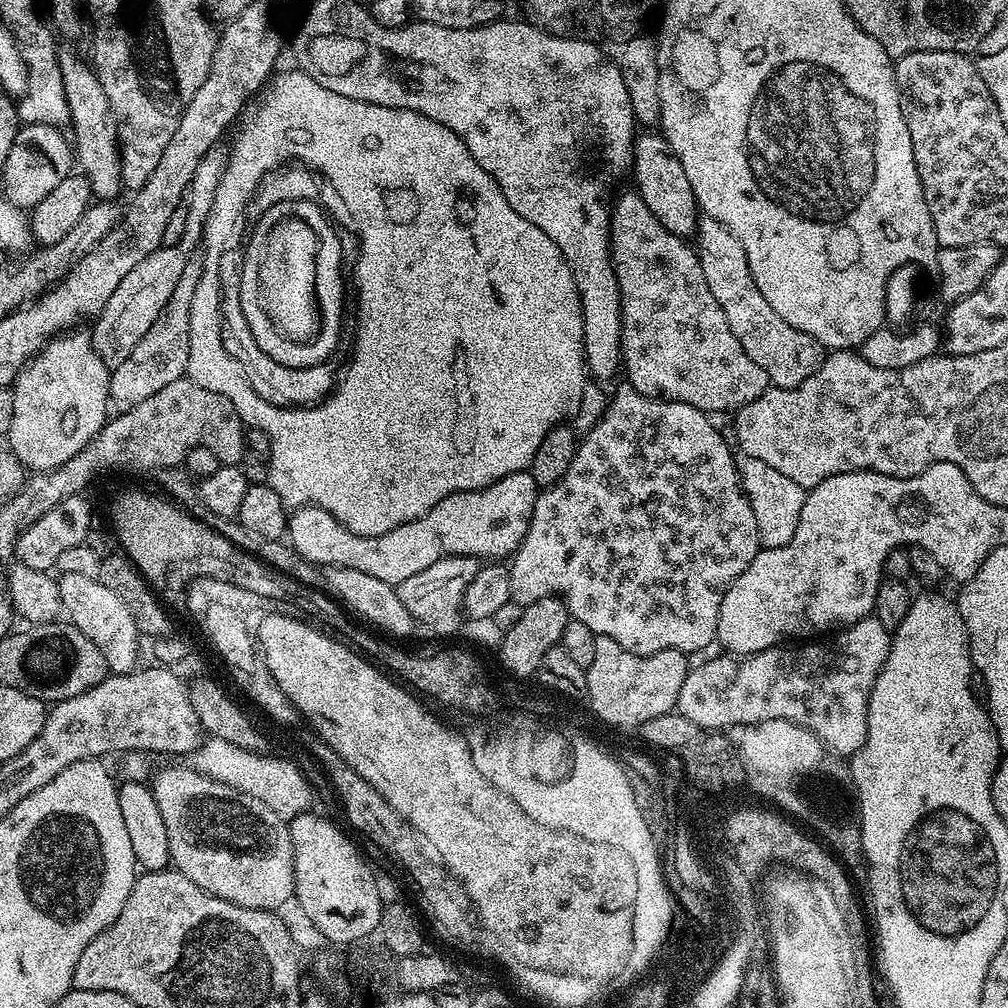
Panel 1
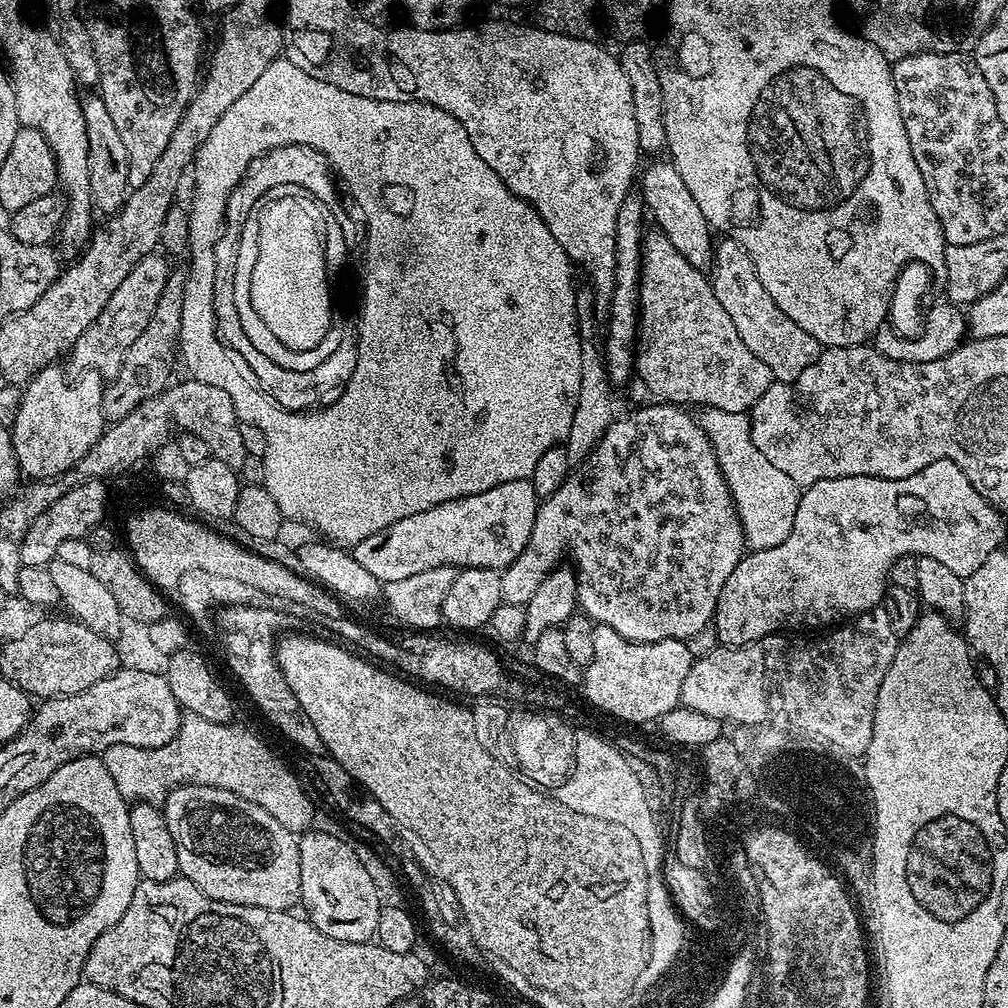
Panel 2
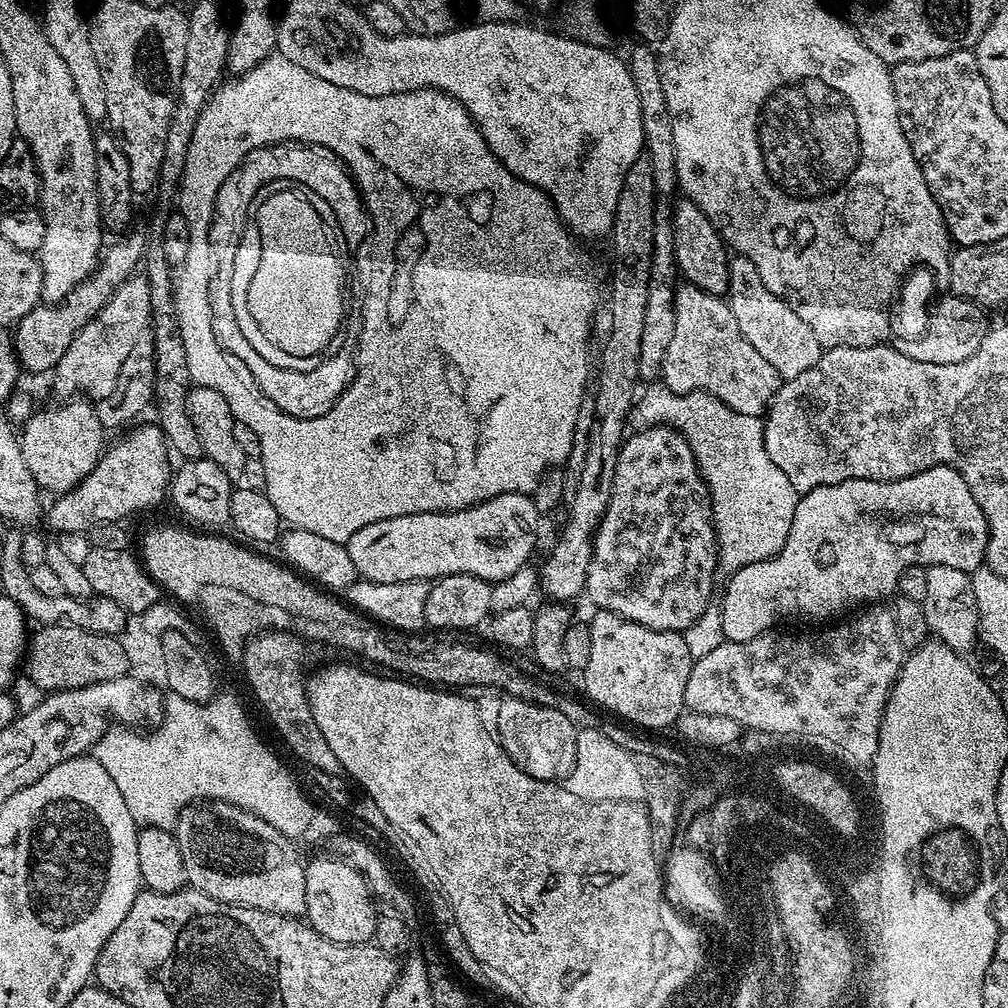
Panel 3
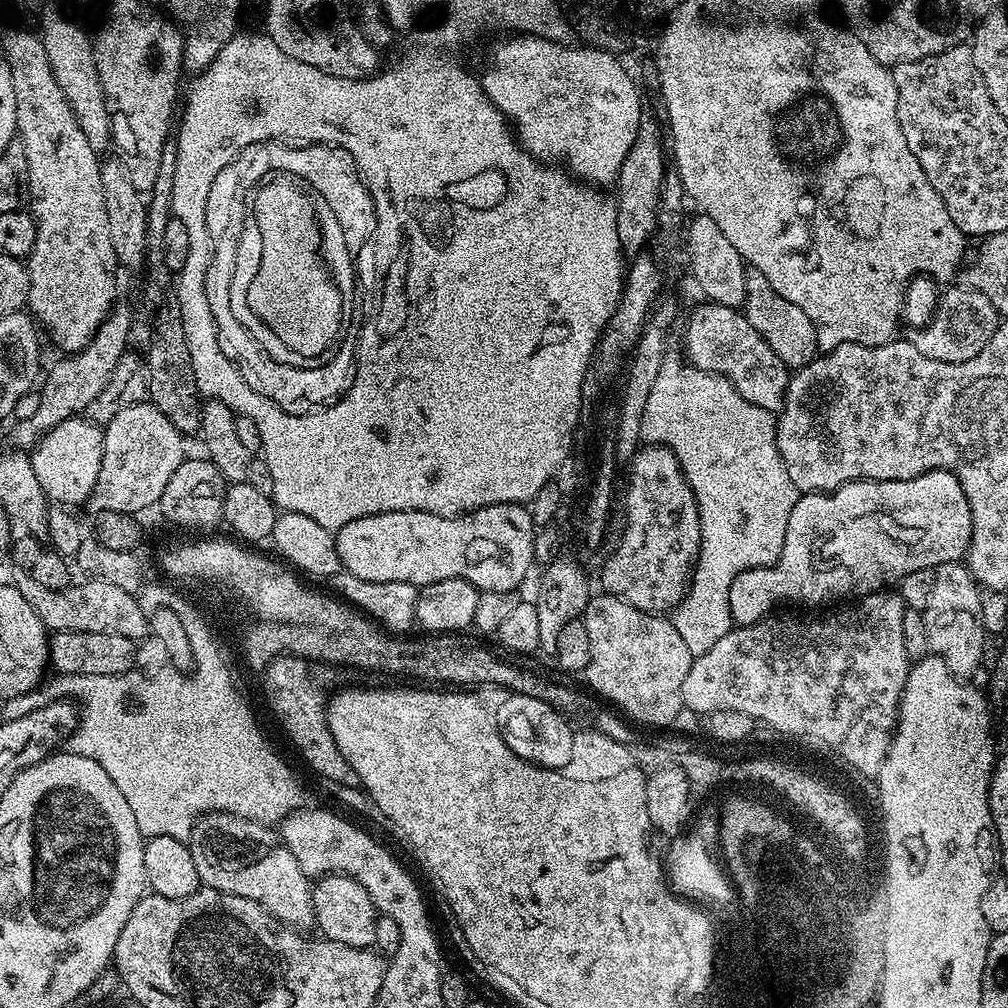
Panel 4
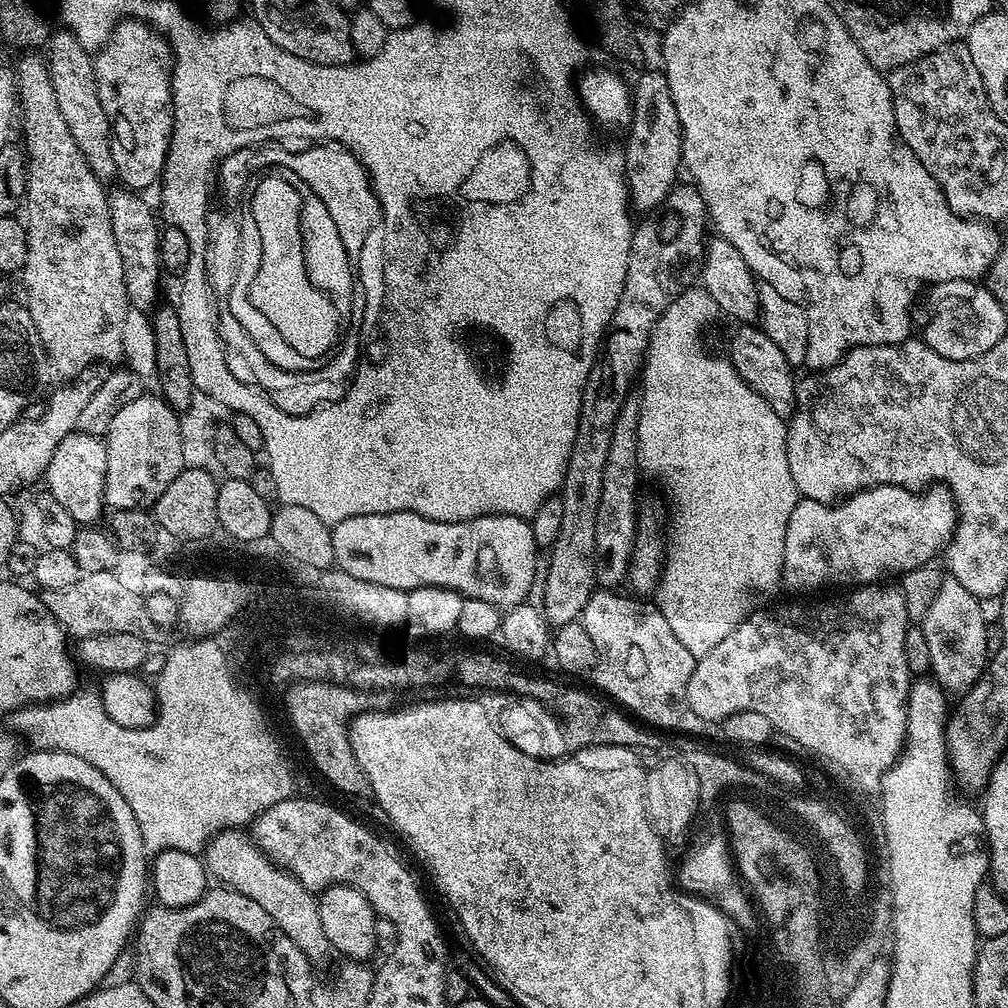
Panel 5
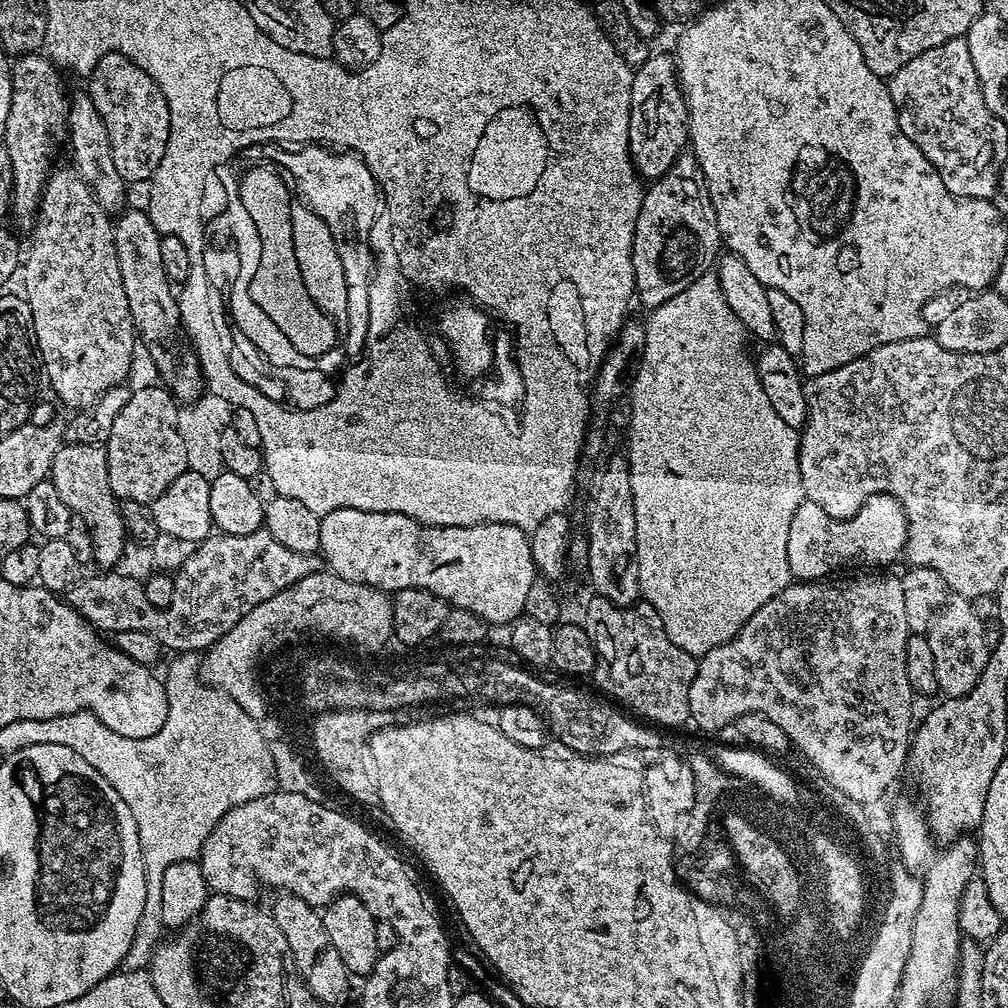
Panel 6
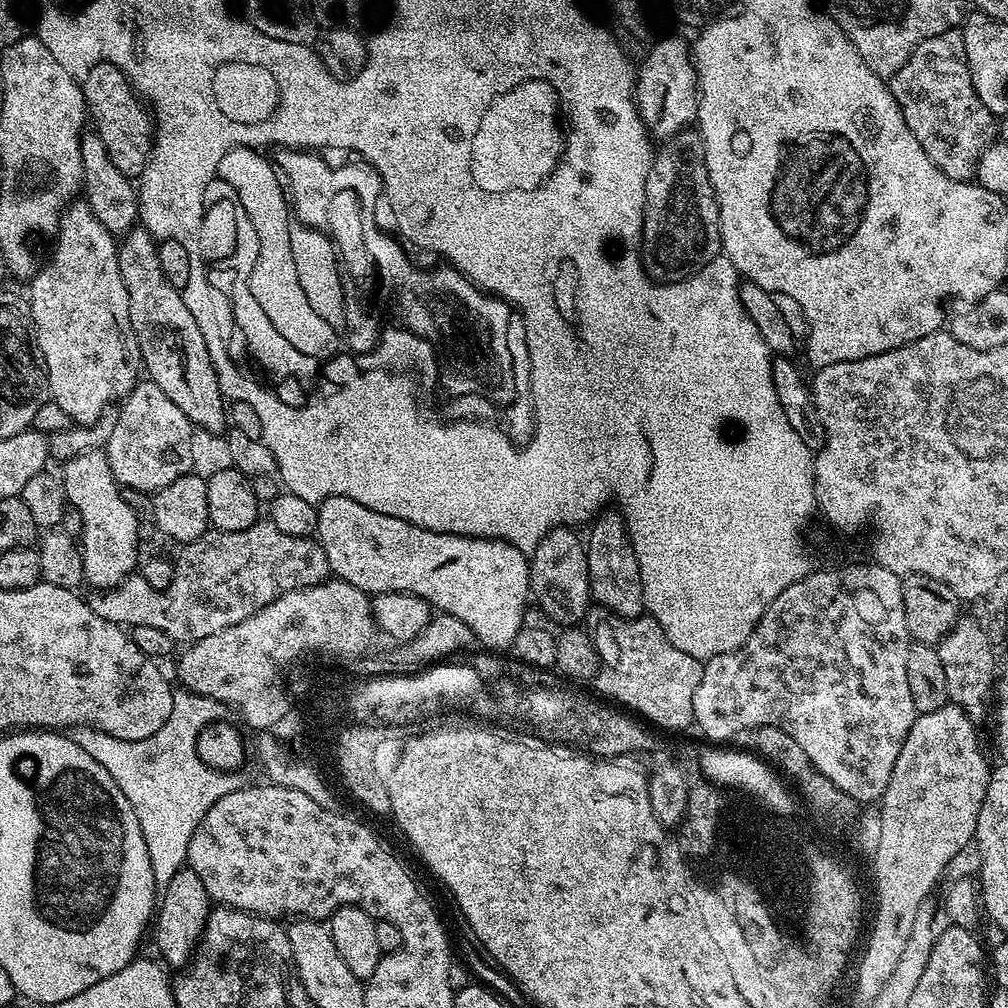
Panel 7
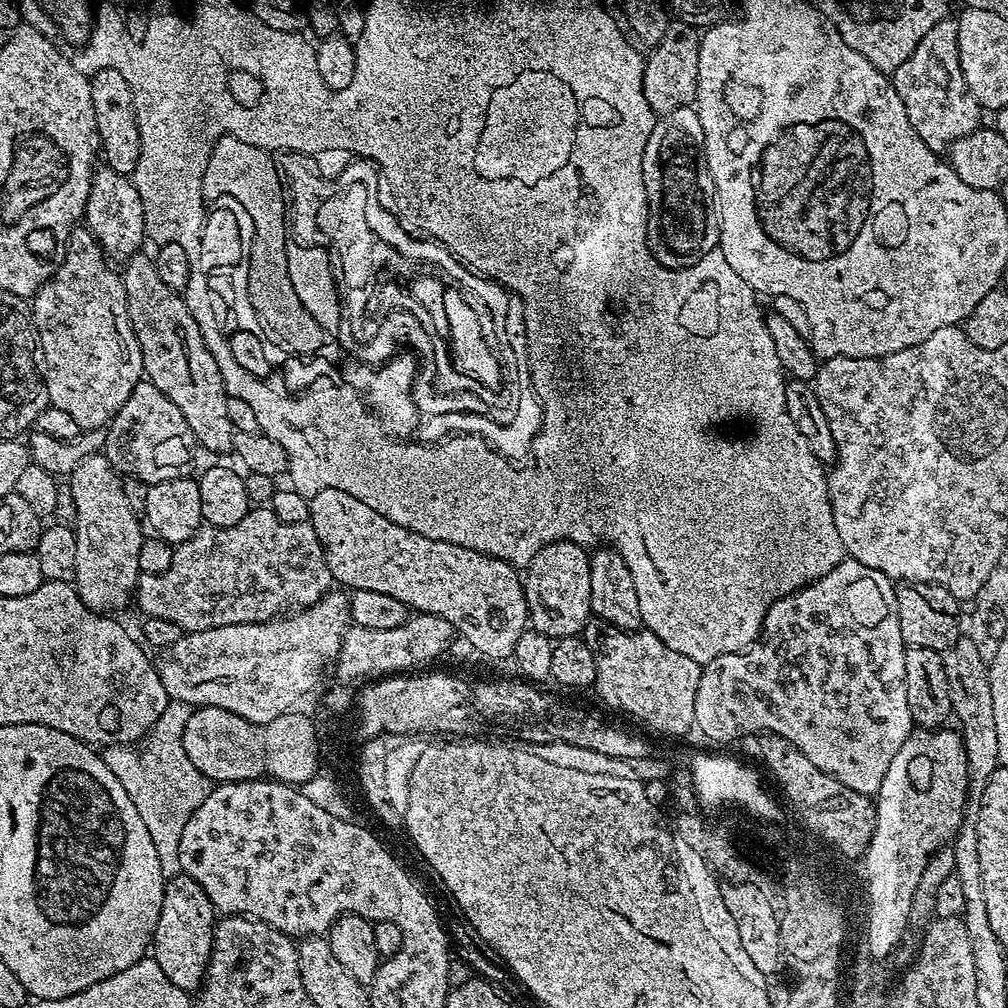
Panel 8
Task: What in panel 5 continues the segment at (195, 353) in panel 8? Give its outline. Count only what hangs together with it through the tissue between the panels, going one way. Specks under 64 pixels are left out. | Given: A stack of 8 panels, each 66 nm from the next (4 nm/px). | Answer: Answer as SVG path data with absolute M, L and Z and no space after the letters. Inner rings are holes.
M123 186L117 187L117 189L117 192L114 192L114 190L108 192L108 205L110 206L110 210L112 211L112 225L114 226L114 242L118 242L118 254L122 254L122 278L126 282L126 294L128 295L128 303L129 305L131 305L131 307L137 308L138 310L148 314L153 311L154 305L157 303L157 301L155 302L156 291L158 291L160 288L160 276L162 277L162 269L160 267L160 233L162 231L162 228L161 225L158 223L158 216L157 213L154 211L153 205L151 208L151 206L148 205L142 197L140 197L143 195L141 195L139 191L129 190Z

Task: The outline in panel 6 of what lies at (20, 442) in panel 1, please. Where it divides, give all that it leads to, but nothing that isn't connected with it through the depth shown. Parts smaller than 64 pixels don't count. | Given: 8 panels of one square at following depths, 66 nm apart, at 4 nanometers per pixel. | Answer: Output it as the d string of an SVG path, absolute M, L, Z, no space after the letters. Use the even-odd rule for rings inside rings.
M64 444L57 450L50 479L58 494L62 494L62 502L70 506L73 514L85 519L93 539L92 560L100 563L99 567L104 570L116 566L122 557L122 545L118 542L118 530L122 527L121 505L110 490L107 447L102 444Z

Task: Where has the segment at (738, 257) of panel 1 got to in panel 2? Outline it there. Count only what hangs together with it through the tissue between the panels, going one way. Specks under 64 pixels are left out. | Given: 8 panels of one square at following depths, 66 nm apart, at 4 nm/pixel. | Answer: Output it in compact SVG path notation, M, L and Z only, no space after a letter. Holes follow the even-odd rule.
M727 238L715 245L710 265L712 293L718 302L722 302L722 310L730 314L730 322L734 322L734 330L738 330L742 342L750 349L754 358L766 362L770 366L773 381L790 384L796 381L798 374L806 370L821 354L822 346L794 318L786 318L782 310L766 294L766 286L762 286L762 278L754 270L754 258L746 254L746 250L738 242Z

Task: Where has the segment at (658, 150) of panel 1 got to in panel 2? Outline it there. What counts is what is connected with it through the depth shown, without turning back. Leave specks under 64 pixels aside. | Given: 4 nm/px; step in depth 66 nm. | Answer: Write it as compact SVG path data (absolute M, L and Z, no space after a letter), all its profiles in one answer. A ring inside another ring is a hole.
M652 162L648 169L643 169L642 175L639 177L638 186L642 191L642 199L644 207L656 219L655 227L659 231L666 234L666 238L670 238L670 242L674 242L674 250L678 250L678 254L682 254L682 258L686 258L686 262L690 262L690 266L704 270L712 263L712 254L714 251L714 239L712 240L714 229L706 222L706 214L702 214L702 209L698 206L694 194L690 194L690 189L686 187L686 182L682 182L682 174L678 174L678 170L671 162L664 164L656 164L660 162Z

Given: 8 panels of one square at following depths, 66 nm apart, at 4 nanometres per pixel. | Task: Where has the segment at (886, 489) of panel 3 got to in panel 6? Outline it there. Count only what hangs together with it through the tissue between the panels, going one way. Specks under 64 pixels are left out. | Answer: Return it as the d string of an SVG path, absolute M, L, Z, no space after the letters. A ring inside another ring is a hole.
M878 494L872 496L856 511L853 516L846 518L845 520L835 520L830 518L830 514L826 514L826 510L822 510L822 506L814 506L814 502L805 500L803 504L798 506L798 510L794 510L794 522L790 522L790 538L788 539L788 557L790 558L790 570L792 571L793 577L800 582L811 582L813 580L822 580L831 577L839 568L852 568L848 570L872 570L877 566L884 566L880 564L892 564L896 559L901 559L904 556L904 547L908 541L910 533L908 530L908 515L904 512L904 507L896 501L892 496L886 494Z

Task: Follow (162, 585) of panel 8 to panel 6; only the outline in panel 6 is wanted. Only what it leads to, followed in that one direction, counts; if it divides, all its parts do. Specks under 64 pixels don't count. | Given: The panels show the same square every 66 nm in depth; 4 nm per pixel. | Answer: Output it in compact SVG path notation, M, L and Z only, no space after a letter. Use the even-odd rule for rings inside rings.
M265 527L260 528L254 534L234 534L225 536L213 534L206 540L191 549L189 557L182 561L175 569L173 582L173 601L168 608L155 608L146 598L146 590L143 583L134 577L123 576L117 570L104 570L101 576L85 575L66 594L66 599L82 618L86 618L93 628L104 634L115 634L126 630L142 630L146 634L154 634L158 642L172 654L186 652L203 653L222 634L226 634L258 602L266 602L266 598L274 598L282 590L294 586L302 578L321 571L322 560L319 555L313 553L296 553L287 546L282 546L274 535L270 534Z

